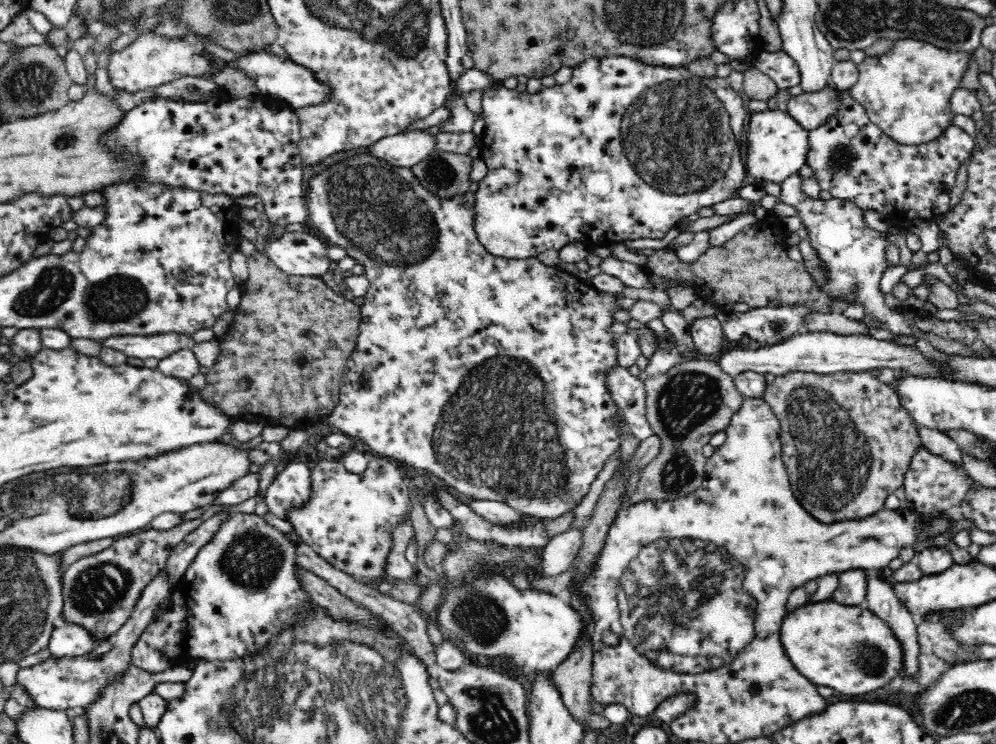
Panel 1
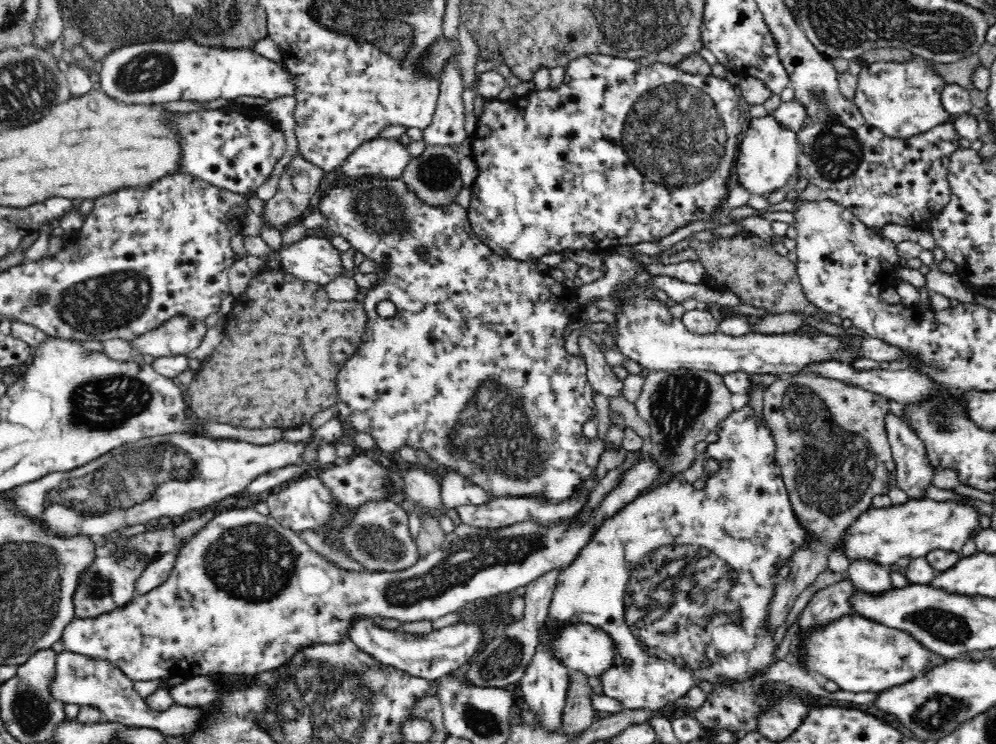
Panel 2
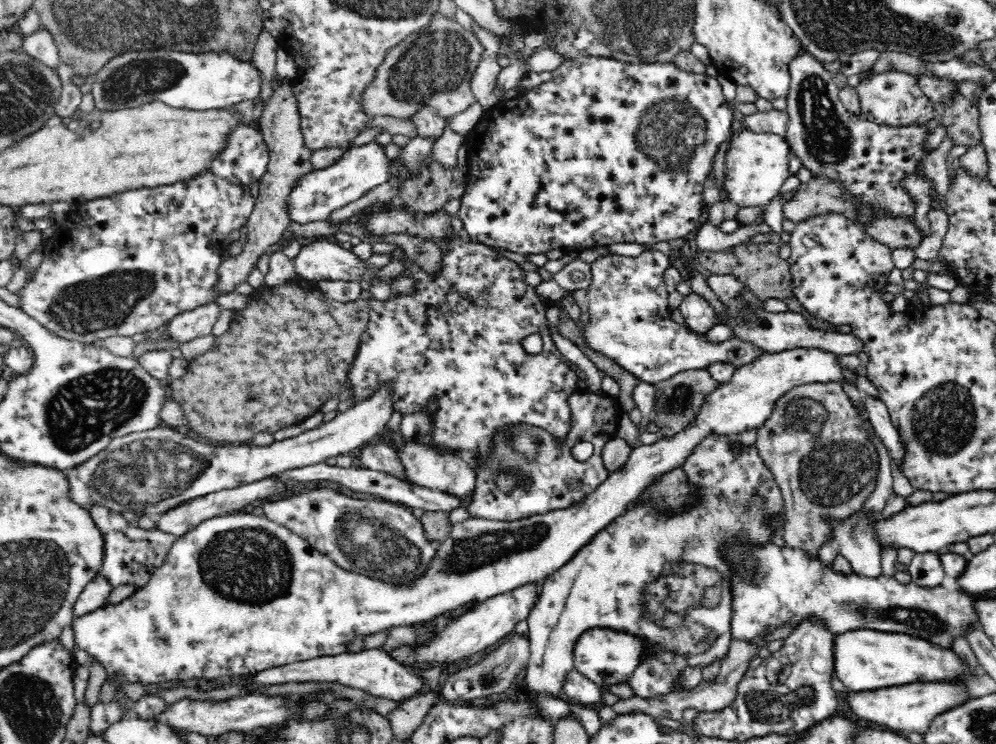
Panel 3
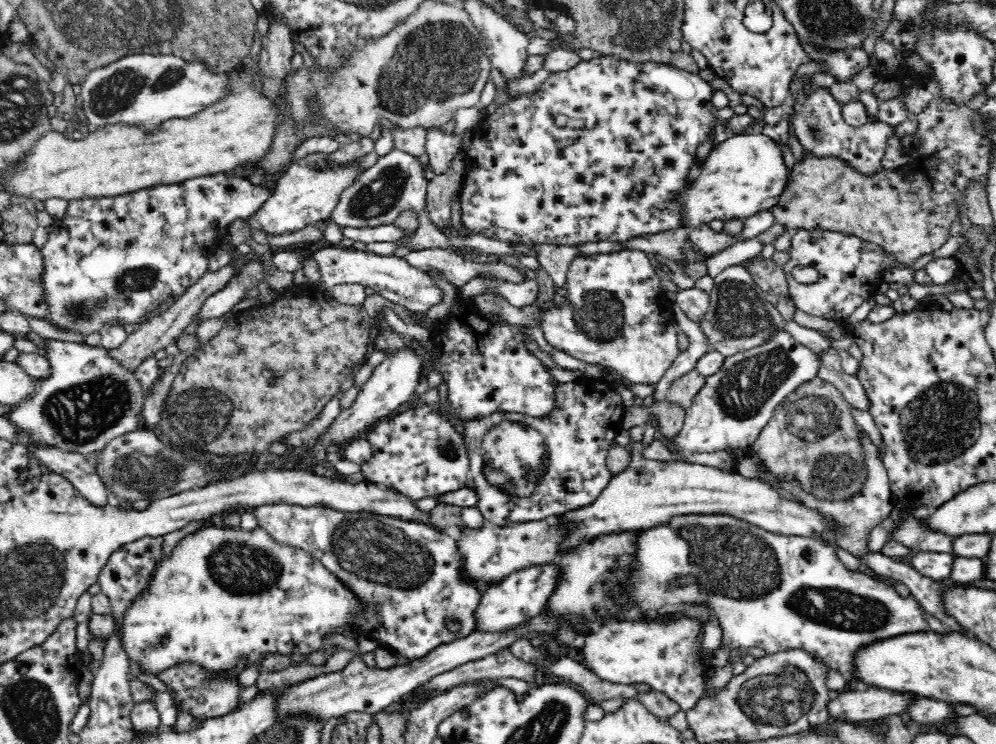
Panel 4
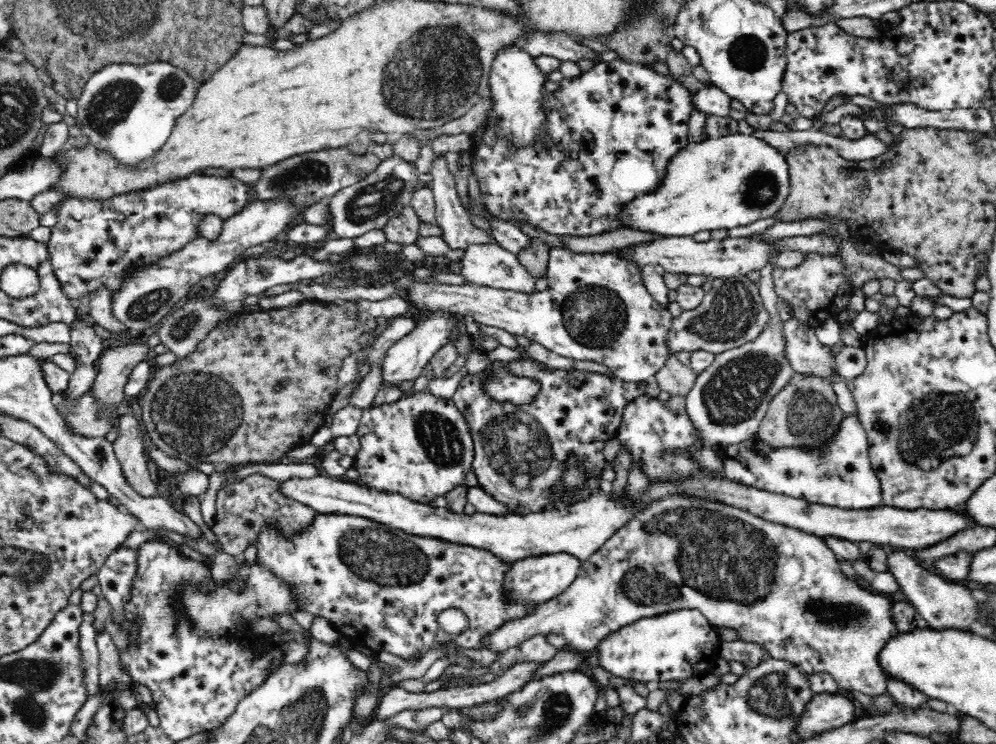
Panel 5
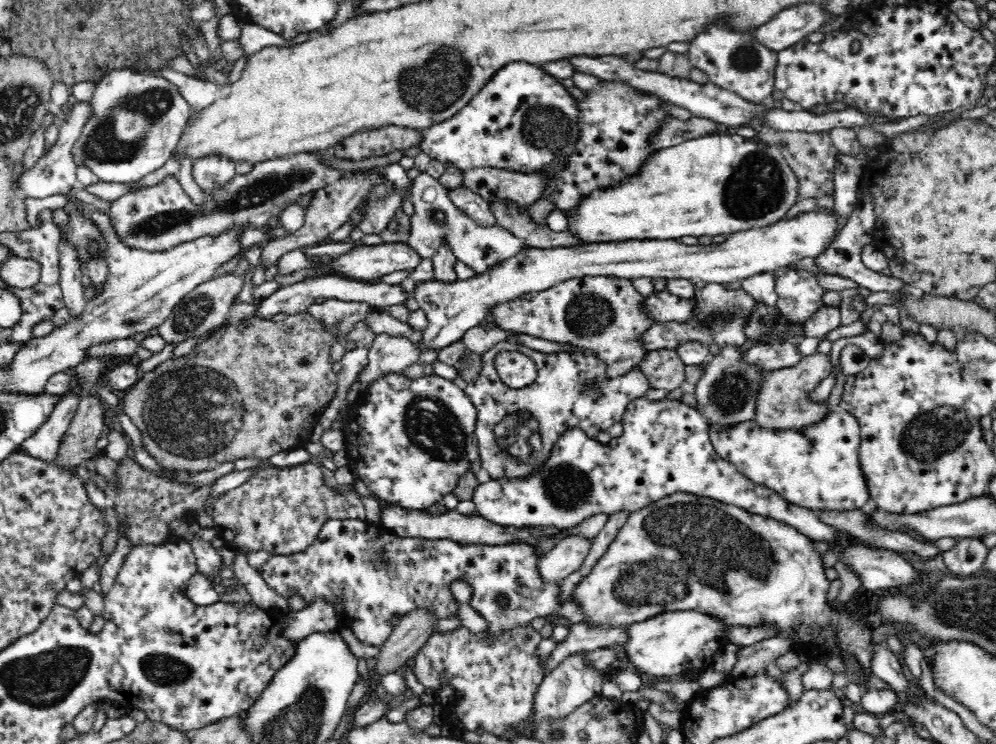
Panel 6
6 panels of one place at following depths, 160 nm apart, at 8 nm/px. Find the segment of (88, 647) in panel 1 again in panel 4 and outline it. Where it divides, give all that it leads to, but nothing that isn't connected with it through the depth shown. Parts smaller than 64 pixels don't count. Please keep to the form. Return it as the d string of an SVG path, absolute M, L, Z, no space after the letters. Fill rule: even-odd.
M778 332L770 342L766 342L766 347L756 346L747 351L739 352L734 356L726 357L724 360L724 366L722 369L718 370L714 376L706 377L706 384L704 388L700 390L699 394L696 395L696 398L692 402L692 406L688 408L688 411L685 411L685 420L682 430L678 432L678 435L672 439L672 453L684 455L687 452L704 454L704 453L713 453L717 451L726 451L729 449L744 449L750 447L760 435L760 432L766 427L767 422L770 422L772 416L774 415L775 408L778 407L778 404L782 404L786 397L794 392L798 387L802 387L803 384L810 383L811 380L818 378L820 376L820 368L822 368L822 361L820 361L820 356L812 351L810 348L798 343L787 332ZM563 516L500 526L486 521L476 528L463 524L454 531L456 551L461 560L460 577L467 584L483 590L503 583L516 572L552 566L563 556L564 544L573 531L574 521L563 520ZM212 522L191 534L186 534L184 538L180 538L176 542L170 556L166 560L162 560L162 564L156 568L156 572L154 572L150 583L147 584L146 590L136 596L132 604L124 609L121 616L114 616L112 613L105 615L92 612L88 619L88 632L90 632L90 642L104 644L104 646L116 636L127 659L132 664L136 664L141 672L145 672L145 674L153 674L158 677L172 668L182 666L182 664L195 664L208 672L229 672L236 668L240 662L246 664L245 668L250 668L256 662L260 662L262 658L266 658L268 654L280 654L280 656L288 656L289 659L290 656L308 656L316 650L323 649L322 642L326 642L328 636L348 634L348 632L358 633L366 610L368 610L368 603L362 597L356 595L356 592L352 591L348 584L330 571L318 558L305 552L303 548L276 540L263 525L257 525L252 530L244 530L240 526L228 527L226 524Z

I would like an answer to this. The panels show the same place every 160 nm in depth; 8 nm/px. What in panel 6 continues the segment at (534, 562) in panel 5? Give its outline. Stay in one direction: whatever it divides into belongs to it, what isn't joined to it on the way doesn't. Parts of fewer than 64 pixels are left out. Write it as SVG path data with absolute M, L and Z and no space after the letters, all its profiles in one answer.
M582 535L560 540L552 550L537 559L536 569L540 580L560 585L570 574L578 572L589 554L592 541Z

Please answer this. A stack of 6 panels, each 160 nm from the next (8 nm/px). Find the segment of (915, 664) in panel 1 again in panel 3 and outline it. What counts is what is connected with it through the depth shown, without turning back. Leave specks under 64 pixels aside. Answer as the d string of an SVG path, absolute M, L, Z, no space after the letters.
M861 510L846 523L836 523L834 542L858 576L882 576L881 547L876 542L871 524L876 518L863 518Z

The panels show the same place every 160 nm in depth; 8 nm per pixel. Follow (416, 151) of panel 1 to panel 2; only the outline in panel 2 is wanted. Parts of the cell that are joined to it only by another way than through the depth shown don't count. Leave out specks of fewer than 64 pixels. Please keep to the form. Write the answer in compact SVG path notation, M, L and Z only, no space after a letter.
M376 137L362 144L328 178L340 175L380 175L396 179L401 177L410 160L412 154L408 144L402 144L399 139Z

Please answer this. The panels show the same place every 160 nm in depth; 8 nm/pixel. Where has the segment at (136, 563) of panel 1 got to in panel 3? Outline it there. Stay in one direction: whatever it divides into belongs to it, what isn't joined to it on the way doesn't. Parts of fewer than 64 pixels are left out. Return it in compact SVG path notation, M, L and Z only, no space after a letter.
M96 571L92 580L84 587L75 602L75 616L84 616L90 612L98 611L110 603L114 585L102 571Z

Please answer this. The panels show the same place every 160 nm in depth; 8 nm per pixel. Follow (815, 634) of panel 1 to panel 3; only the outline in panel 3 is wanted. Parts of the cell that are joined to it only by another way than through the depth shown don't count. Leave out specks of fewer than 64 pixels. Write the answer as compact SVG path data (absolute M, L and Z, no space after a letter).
M871 628L848 629L833 637L833 674L849 692L875 691L910 684L916 681L940 680L946 677L962 675L966 678L966 664L953 650L938 648L932 643L910 634L882 632Z

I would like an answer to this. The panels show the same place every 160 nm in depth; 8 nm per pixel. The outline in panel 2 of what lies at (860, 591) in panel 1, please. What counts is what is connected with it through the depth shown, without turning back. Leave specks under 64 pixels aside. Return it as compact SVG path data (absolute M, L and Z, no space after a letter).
M847 577L816 592L800 616L796 636L814 624L822 624L852 613L852 598L856 590L852 580Z

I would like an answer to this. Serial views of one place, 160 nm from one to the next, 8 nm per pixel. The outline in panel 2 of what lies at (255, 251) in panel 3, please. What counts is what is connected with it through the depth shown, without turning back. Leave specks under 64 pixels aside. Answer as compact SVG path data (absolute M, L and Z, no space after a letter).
M299 154L283 170L275 195L266 200L262 223L287 224L306 214L306 206L317 192L319 183L328 179L325 171L304 160Z

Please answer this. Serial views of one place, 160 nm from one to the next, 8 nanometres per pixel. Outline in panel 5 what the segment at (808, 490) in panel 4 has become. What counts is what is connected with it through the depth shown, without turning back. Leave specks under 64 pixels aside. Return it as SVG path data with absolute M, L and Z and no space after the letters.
M796 373L791 383L772 398L767 416L756 436L776 450L792 448L824 452L839 434L845 416L846 413L840 410L840 400L825 378Z

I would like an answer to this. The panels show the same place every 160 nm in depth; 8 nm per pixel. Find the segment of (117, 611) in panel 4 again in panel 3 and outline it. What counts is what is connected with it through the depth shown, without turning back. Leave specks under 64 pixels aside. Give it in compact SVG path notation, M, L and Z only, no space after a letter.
M96 506L89 513L104 539L104 560L100 571L114 586L128 583L134 583L138 588L144 586L152 573L165 564L168 552L177 539L176 535L162 529L142 529L106 507Z

